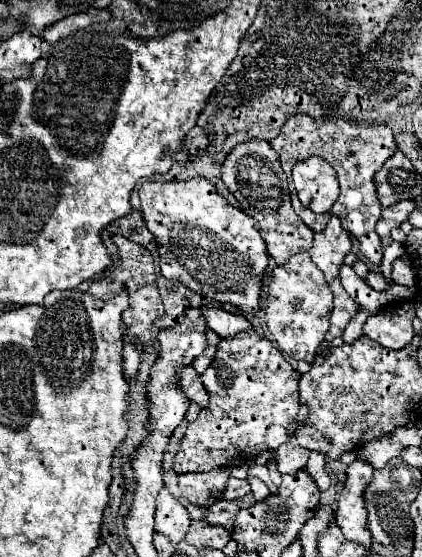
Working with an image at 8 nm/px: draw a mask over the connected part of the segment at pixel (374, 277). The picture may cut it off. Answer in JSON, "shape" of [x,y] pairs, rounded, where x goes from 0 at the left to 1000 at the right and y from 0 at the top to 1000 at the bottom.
{"shape":[[[898,487],[870,490],[870,494],[860,497],[860,504],[870,504],[870,512],[874,512],[879,519],[889,519],[889,522],[912,522],[912,519],[917,519],[917,504],[912,504],[912,497],[908,497]]]}

